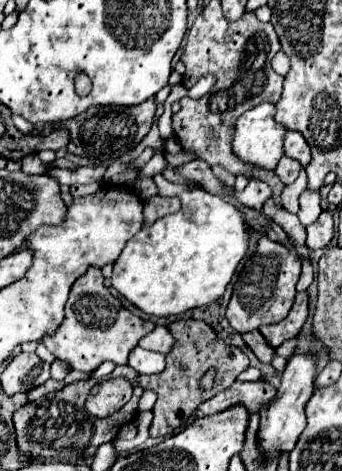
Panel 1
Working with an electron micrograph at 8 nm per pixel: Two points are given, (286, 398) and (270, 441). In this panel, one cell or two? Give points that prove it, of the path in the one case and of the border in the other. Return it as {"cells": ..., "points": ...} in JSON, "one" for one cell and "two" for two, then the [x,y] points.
{"cells":"one","points":[[274,420]]}

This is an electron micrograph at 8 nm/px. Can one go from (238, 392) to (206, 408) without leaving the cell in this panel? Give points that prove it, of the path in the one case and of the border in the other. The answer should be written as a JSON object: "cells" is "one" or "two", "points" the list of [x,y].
{"cells":"one","points":[[223,404]]}

